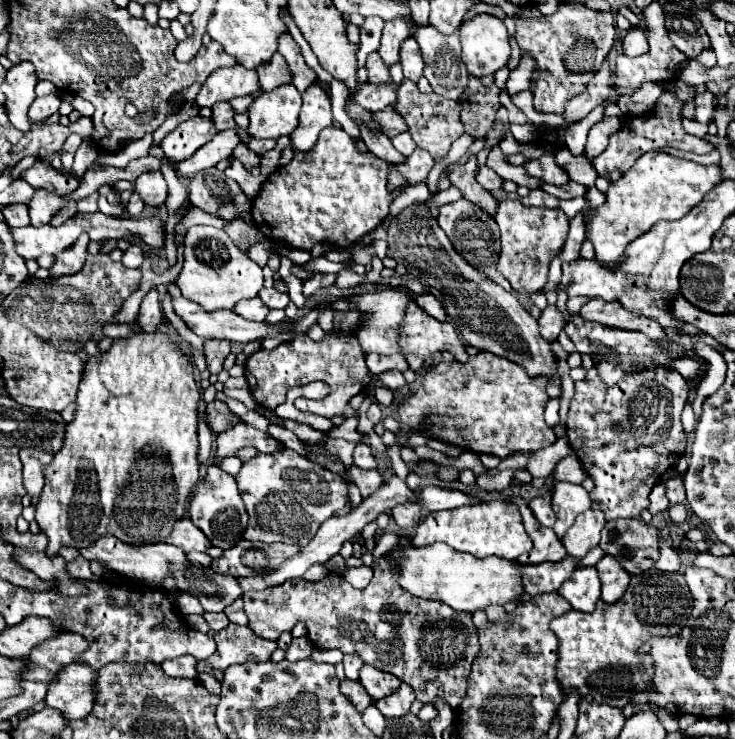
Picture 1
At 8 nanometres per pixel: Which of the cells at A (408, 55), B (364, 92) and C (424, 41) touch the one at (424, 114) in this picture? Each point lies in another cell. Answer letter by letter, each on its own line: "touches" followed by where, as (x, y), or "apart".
A: touches (410, 80)
B: touches (397, 94)
C: touches (444, 96)

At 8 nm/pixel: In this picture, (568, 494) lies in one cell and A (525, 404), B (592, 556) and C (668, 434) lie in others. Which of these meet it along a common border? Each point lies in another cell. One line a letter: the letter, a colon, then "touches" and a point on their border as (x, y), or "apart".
A: apart
B: apart
C: touches (590, 500)

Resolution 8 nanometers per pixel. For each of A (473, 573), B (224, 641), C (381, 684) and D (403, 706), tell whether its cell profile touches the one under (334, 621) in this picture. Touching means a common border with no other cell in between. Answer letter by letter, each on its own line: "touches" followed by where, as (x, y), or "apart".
A: touches (436, 600)
B: touches (260, 636)
C: touches (384, 671)
D: touches (410, 687)

